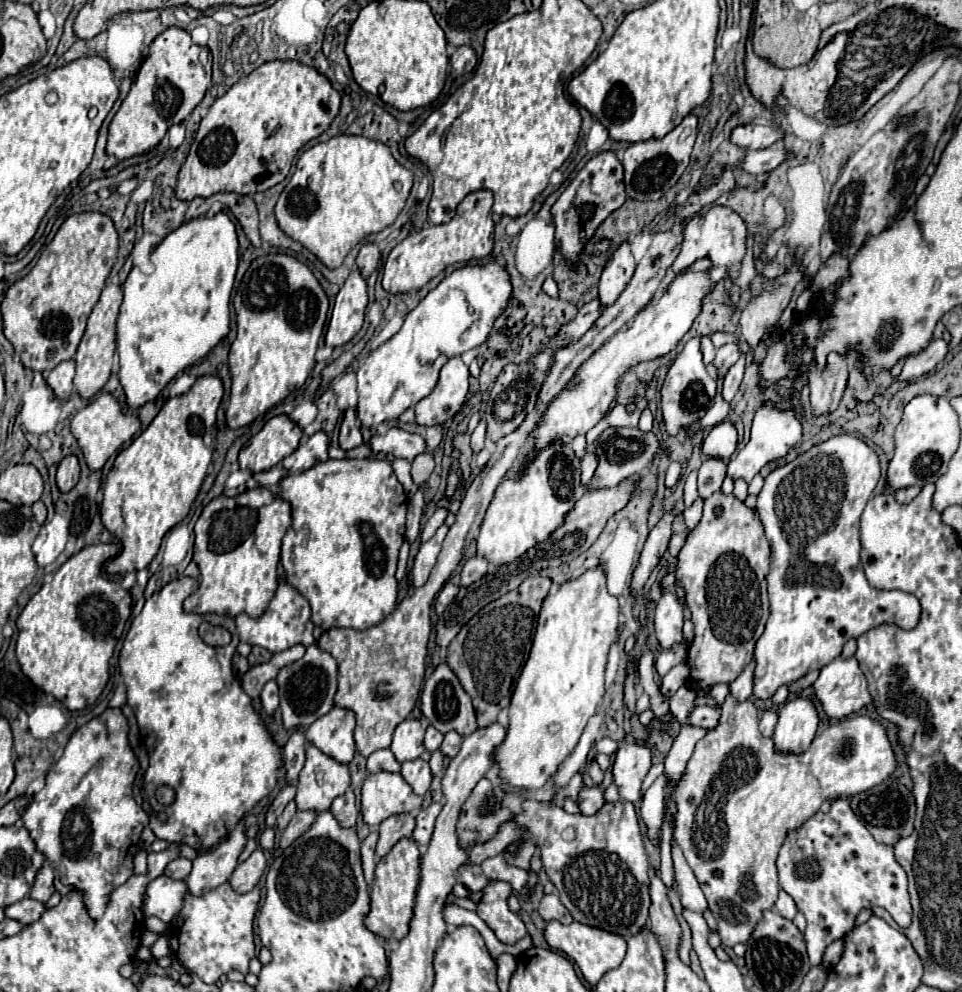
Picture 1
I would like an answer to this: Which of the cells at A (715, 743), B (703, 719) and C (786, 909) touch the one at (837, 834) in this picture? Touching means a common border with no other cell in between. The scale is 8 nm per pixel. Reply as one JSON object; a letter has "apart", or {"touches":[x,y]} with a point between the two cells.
{"A":{"touches":[782,845]},"B":"apart","C":{"touches":[792,898]}}

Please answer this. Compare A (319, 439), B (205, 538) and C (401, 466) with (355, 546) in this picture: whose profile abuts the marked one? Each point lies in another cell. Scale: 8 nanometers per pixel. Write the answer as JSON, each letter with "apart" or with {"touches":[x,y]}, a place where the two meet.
{"A":{"touches":[309,468]},"B":{"touches":[290,506]},"C":{"touches":[398,480]}}

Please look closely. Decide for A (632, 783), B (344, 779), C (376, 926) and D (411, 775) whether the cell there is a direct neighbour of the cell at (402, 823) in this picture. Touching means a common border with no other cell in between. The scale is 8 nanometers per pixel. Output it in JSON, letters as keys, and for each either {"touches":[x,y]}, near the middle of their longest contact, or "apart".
{"A":"apart","B":"apart","C":{"touches":[394,845]},"D":"apart"}

